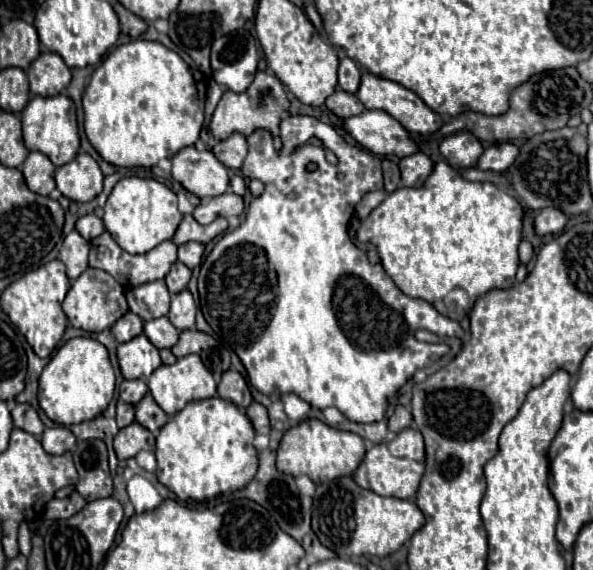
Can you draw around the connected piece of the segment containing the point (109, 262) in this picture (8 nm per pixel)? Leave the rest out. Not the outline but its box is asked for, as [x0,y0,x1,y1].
[90,231,176,289]

